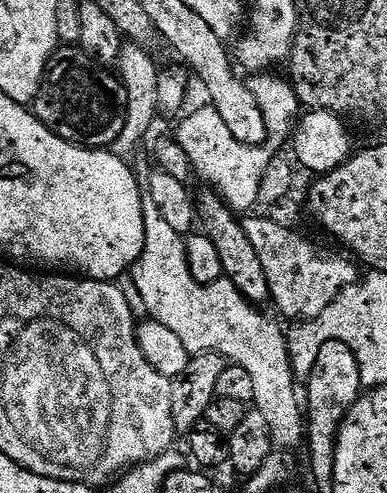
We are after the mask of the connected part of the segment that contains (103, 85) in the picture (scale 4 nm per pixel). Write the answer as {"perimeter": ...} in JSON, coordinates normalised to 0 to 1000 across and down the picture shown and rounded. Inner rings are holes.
{"perimeter":[[[147,99],[114,146],[103,185],[93,191],[88,209],[93,241],[129,268],[194,296],[225,296],[230,304],[287,298],[289,290],[305,284],[328,235],[328,183],[292,144],[289,150],[279,142],[266,142],[253,128],[235,126],[207,101]]]}

